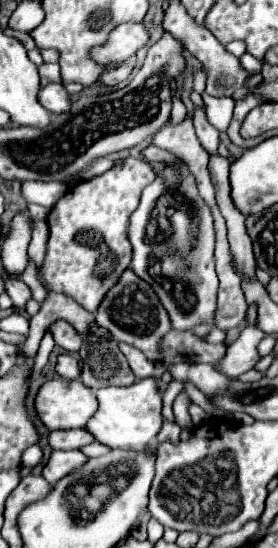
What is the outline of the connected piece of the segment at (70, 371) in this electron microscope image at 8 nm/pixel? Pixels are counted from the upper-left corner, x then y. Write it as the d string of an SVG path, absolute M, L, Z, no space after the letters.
M61 354L61 356L57 358L55 370L57 370L57 374L59 374L61 378L65 378L65 380L75 380L75 378L81 376L79 360L77 360L77 356L73 356L73 354Z

